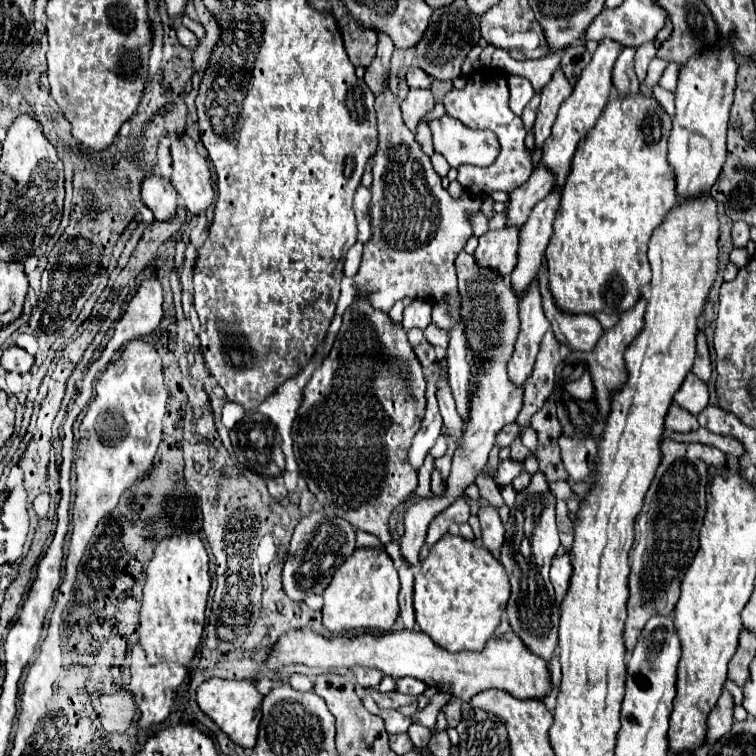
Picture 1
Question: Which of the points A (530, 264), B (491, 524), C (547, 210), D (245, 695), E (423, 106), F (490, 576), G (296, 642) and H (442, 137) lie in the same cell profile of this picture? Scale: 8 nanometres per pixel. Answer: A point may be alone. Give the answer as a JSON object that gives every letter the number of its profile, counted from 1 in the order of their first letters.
{"A":1,"B":2,"C":1,"D":3,"E":4,"F":5,"G":6,"H":7}

